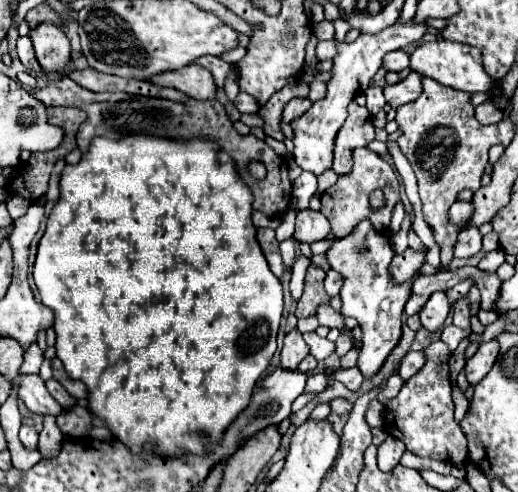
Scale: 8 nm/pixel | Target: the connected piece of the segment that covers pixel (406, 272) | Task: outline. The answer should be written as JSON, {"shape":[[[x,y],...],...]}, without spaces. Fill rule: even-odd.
{"shape":[[[406,248],[402,254],[396,254],[396,256],[392,258],[392,264],[390,264],[390,274],[392,274],[392,278],[394,278],[396,282],[410,280],[414,274],[418,274],[418,268],[424,264],[426,254],[428,254],[428,248],[424,248],[424,250]]]}

